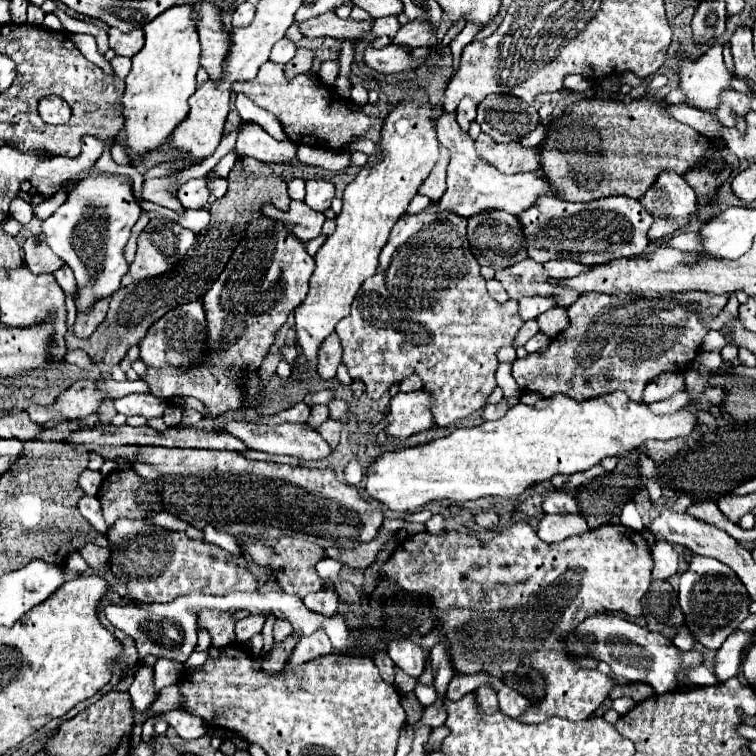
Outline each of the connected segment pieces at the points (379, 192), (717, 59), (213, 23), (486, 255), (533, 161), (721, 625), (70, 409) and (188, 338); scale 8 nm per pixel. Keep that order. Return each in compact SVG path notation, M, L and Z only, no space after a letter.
M418 90L416 102L400 102L388 114L382 124L380 140L386 150L384 160L370 168L362 168L346 186L342 196L344 206L336 216L336 230L326 238L314 256L316 270L312 272L306 300L294 310L298 346L308 360L308 370L316 370L320 344L334 332L336 324L350 314L350 304L362 282L374 276L378 268L378 254L388 242L392 226L406 212L410 200L428 178L438 158L440 142L432 124L432 108L426 100L426 94Z
M716 42L696 60L678 52L680 62L680 90L688 96L688 104L714 116L720 92L730 86L730 74L722 60L722 44Z
M194 2L192 4L192 20L196 22L196 30L200 36L202 56L200 66L208 72L212 82L220 82L224 50L228 50L228 32L220 26L220 10L210 2Z
M496 210L494 214L478 214L476 218L468 220L468 242L472 248L474 258L478 260L480 266L490 266L494 270L502 270L506 266L512 266L516 262L522 262L526 258L526 248L524 248L524 236L520 228L514 228L514 216L504 214Z
M482 132L476 140L476 150L484 160L488 160L500 172L506 172L506 174L540 170L540 150L538 148L524 148L518 142L500 144Z
M694 554L686 574L680 576L680 608L686 616L686 626L690 628L692 636L706 648L718 650L722 642L738 628L738 624L750 614L748 606L748 592L744 590L744 584L740 578L736 578L734 570L724 566L722 562L716 562L714 558L698 556Z
M78 380L76 384L72 384L68 390L64 390L52 408L46 406L28 406L26 412L32 418L32 422L36 424L44 424L48 420L74 420L74 418L82 418L88 416L92 412L96 412L100 408L100 404L108 398L122 398L134 392L148 392L148 388L144 386L142 380L130 382L96 382L96 380Z
M202 300L188 302L164 314L164 318L160 318L156 324L150 326L148 334L140 342L140 358L150 368L166 368L166 366L188 368L192 362L200 362L202 352L206 348L204 340L206 340L206 318Z

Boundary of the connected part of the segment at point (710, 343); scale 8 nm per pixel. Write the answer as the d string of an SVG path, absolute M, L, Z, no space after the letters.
M710 330L706 336L704 336L704 344L702 348L708 352L708 350L720 350L724 348L724 338L722 336L716 336L714 330Z

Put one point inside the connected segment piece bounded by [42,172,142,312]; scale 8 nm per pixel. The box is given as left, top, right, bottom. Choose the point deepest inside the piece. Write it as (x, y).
(89, 231)

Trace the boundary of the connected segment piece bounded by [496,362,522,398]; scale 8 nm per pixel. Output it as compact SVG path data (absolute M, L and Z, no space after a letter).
M512 362L498 364L496 384L498 384L498 388L502 388L502 392L504 392L506 398L516 396L516 394L522 394L520 390L516 390L516 382L514 382L514 378L512 378Z

